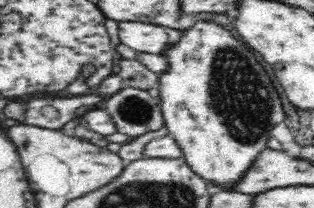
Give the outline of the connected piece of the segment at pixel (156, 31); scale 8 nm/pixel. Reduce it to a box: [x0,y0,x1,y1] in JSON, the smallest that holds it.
[116,21,172,54]

